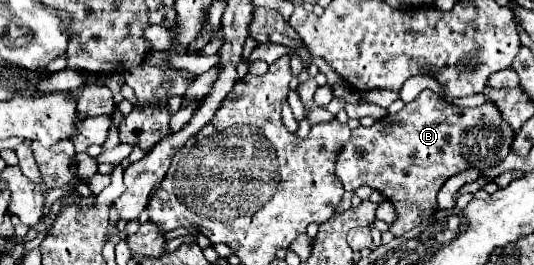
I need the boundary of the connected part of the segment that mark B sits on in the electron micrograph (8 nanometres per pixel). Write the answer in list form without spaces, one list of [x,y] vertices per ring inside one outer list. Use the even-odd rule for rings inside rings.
[[[424,89],[396,115],[386,115],[372,127],[354,129],[336,159],[336,177],[346,192],[362,185],[380,191],[396,207],[397,219],[389,231],[398,238],[436,213],[436,195],[446,179],[468,167],[486,171],[500,165],[510,155],[512,141],[514,131],[502,121],[494,103],[474,109],[454,107]]]

